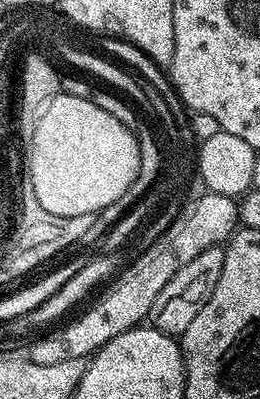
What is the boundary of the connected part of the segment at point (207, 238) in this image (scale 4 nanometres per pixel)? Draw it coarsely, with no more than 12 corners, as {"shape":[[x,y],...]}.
{"shape":[[203,191],[33,363],[87,359],[150,318],[161,287],[222,246],[236,198]]}

